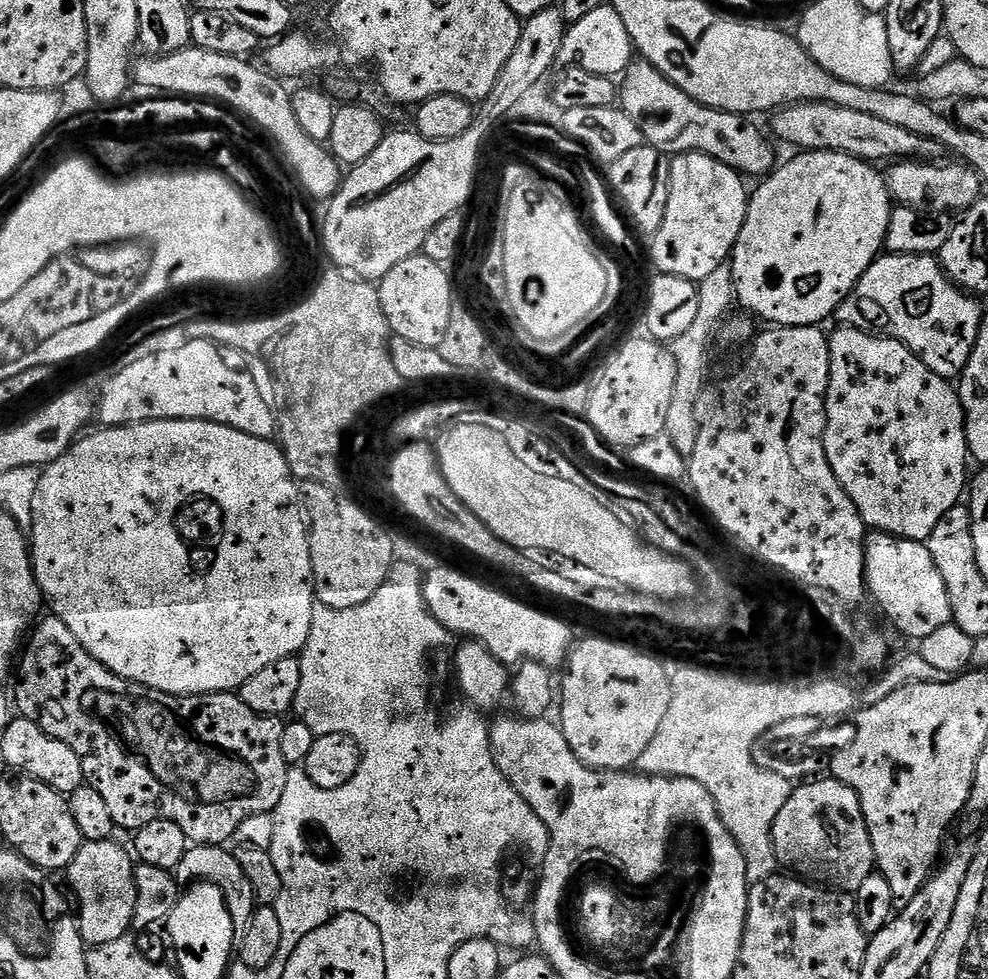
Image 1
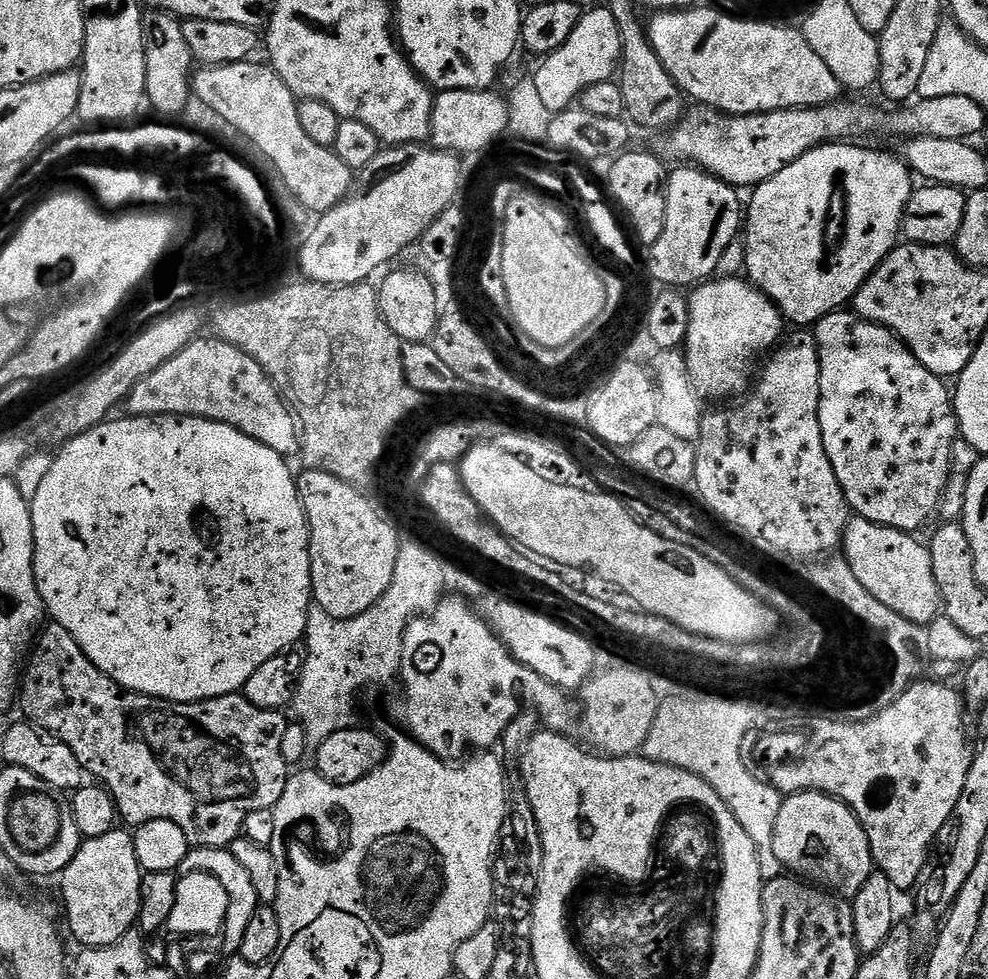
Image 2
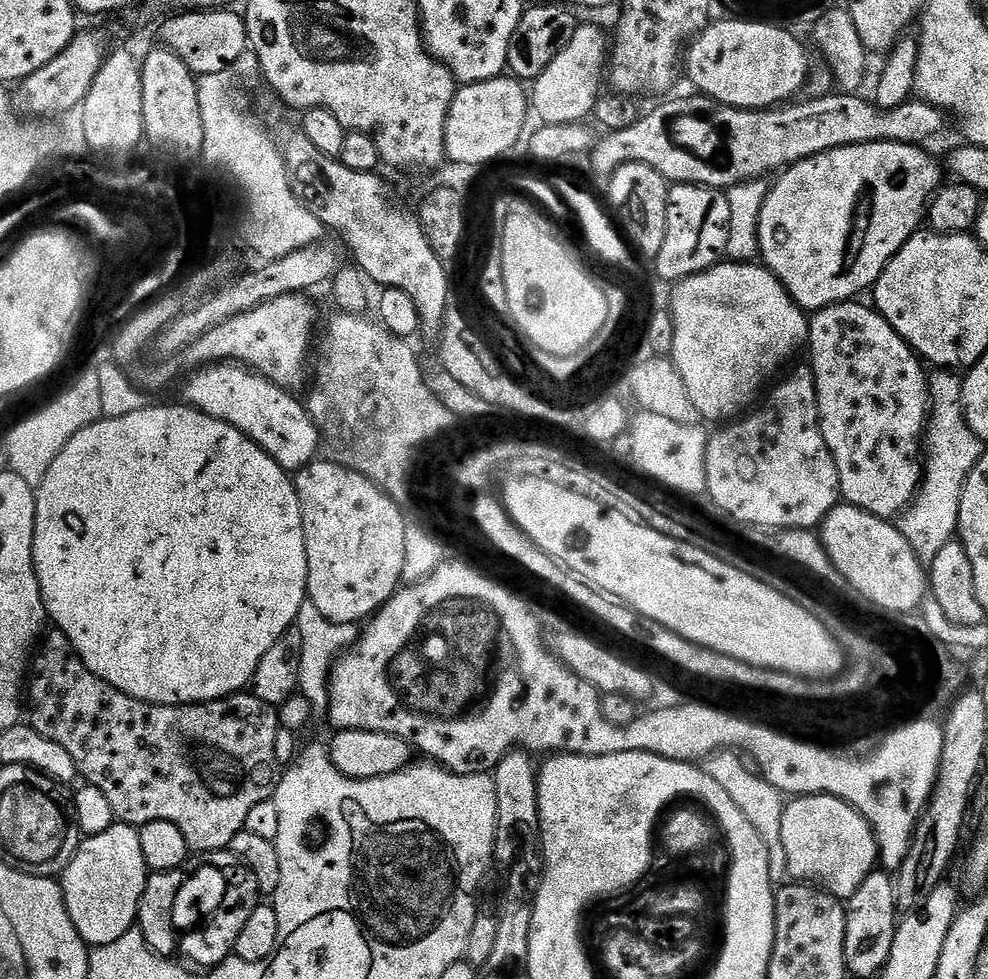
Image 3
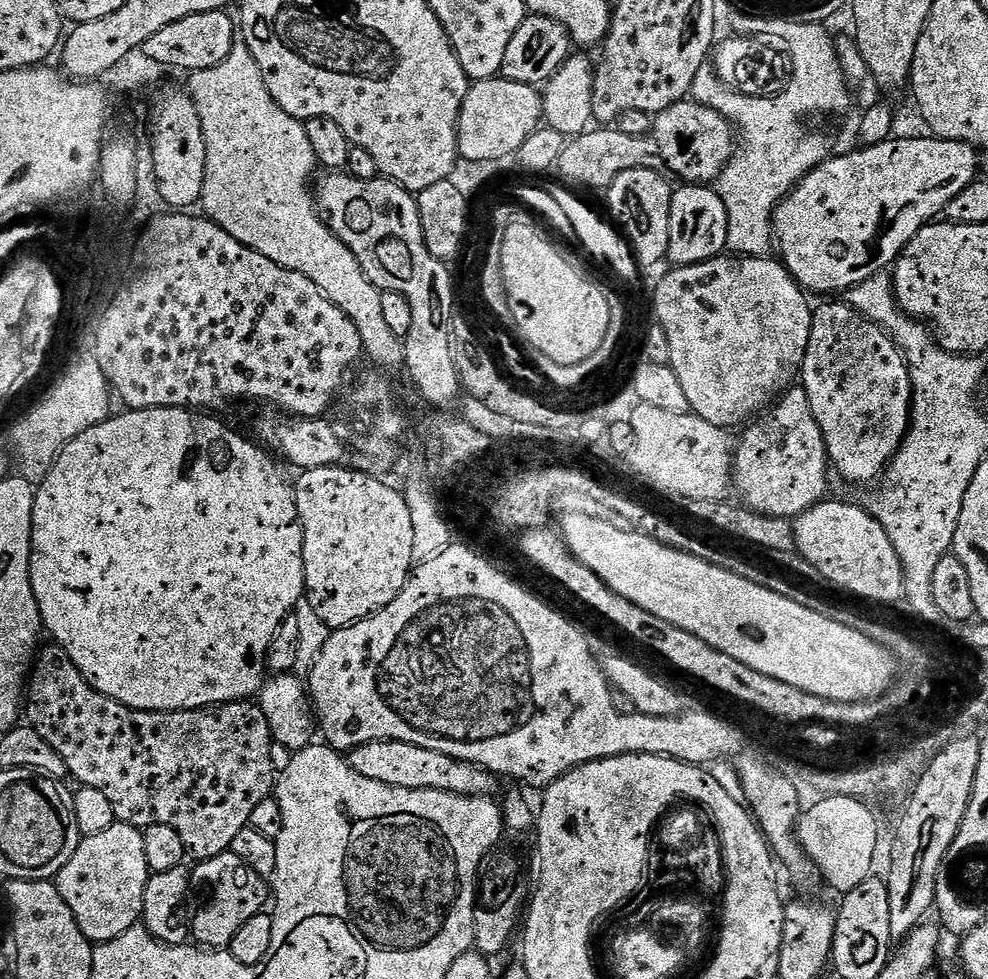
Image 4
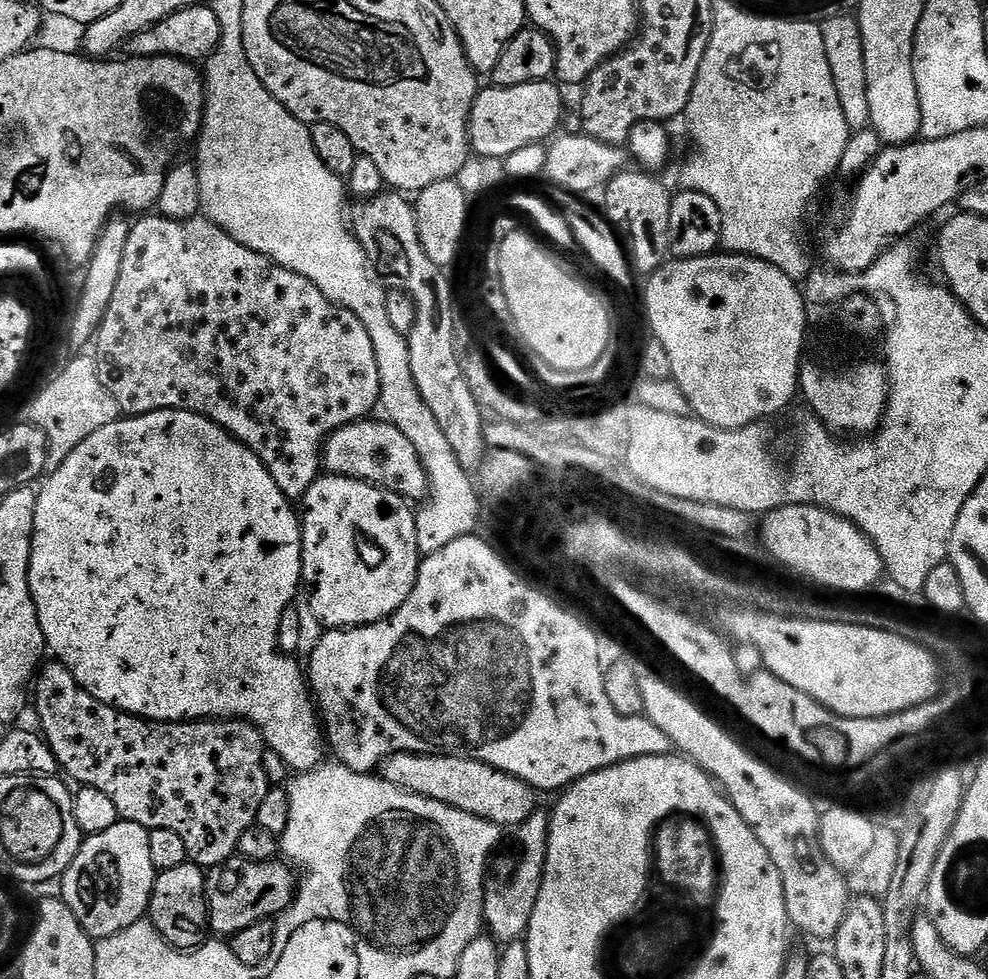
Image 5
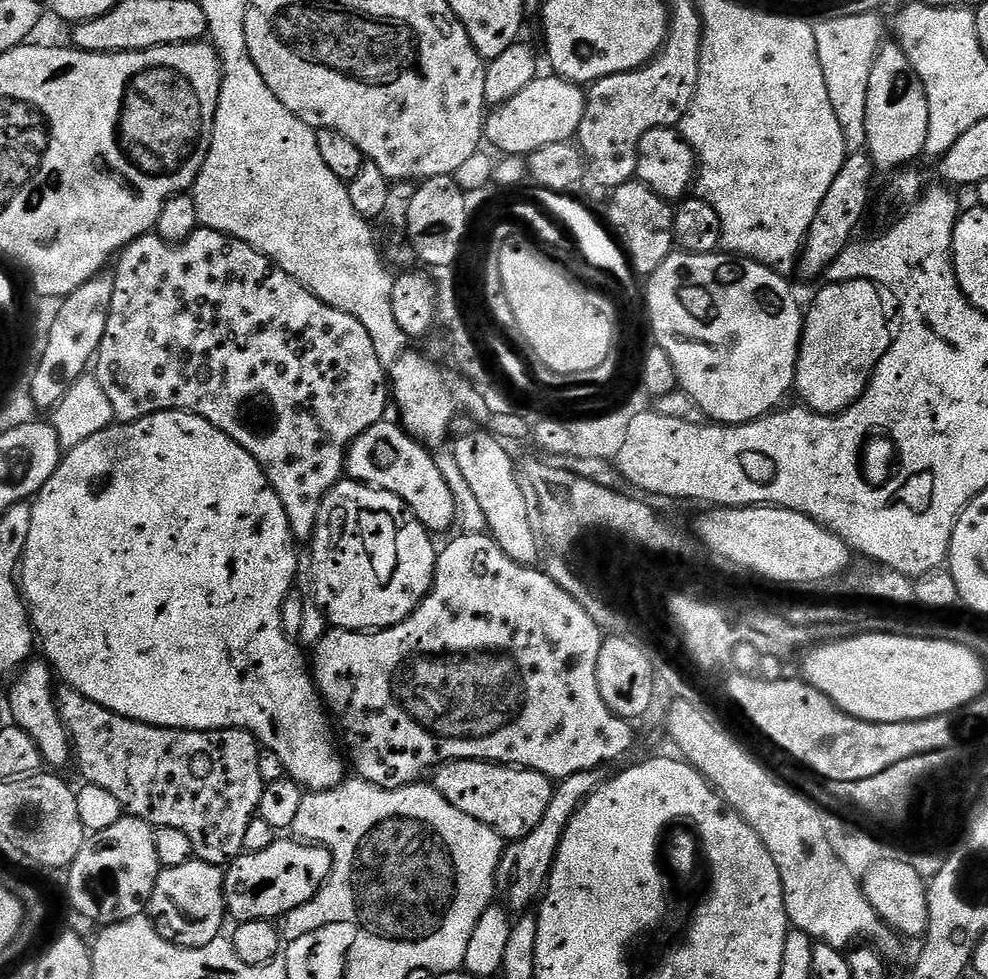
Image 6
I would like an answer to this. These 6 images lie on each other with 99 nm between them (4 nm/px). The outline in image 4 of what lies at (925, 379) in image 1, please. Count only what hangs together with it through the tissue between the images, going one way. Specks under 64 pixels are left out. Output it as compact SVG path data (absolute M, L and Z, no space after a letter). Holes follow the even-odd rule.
M843 302L824 304L812 313L810 342L806 346L799 379L806 390L806 398L810 398L810 410L814 410L814 418L822 430L831 467L835 471L837 468L841 478L852 484L875 481L896 457L912 419L912 379L908 377L908 363L900 347L884 329L850 305Z

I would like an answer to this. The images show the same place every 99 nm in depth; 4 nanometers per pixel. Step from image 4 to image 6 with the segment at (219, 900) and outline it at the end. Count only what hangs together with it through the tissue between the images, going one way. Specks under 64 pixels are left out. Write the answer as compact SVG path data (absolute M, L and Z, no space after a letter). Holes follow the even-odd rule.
M277 838L266 850L244 852L227 865L224 873L224 902L229 917L233 921L271 920L283 918L298 906L310 902L318 894L318 890L328 880L332 872L332 854L327 848L311 842L301 842L299 839L284 840Z

